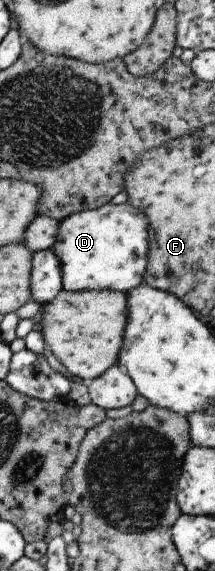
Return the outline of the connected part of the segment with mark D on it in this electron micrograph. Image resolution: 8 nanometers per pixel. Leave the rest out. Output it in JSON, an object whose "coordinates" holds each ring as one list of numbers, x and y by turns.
{"coordinates":[[127,203,103,204,95,209,76,211,60,220,50,250,59,260,62,289,68,292,113,290,125,293,141,284,147,263,149,232,146,227,146,217]]}

